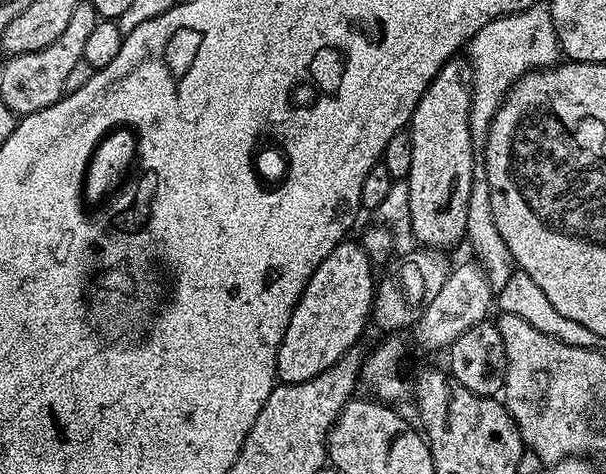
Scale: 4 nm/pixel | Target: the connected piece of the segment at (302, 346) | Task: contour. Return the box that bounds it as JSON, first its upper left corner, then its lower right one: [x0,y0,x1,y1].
[277,239,374,385]

